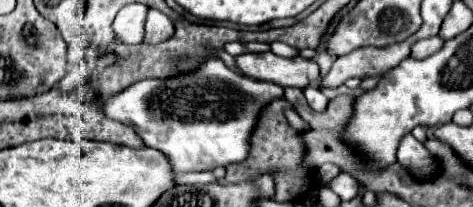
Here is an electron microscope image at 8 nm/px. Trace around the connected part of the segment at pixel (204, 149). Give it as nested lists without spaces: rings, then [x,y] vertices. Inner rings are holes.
[[[208,59],[192,75],[138,81],[120,91],[120,95],[106,99],[102,109],[110,119],[130,125],[146,147],[162,151],[174,173],[188,173],[244,161],[248,157],[248,135],[256,125],[260,109],[282,93],[282,87],[276,83],[270,87],[270,83],[230,71],[222,59]]]

